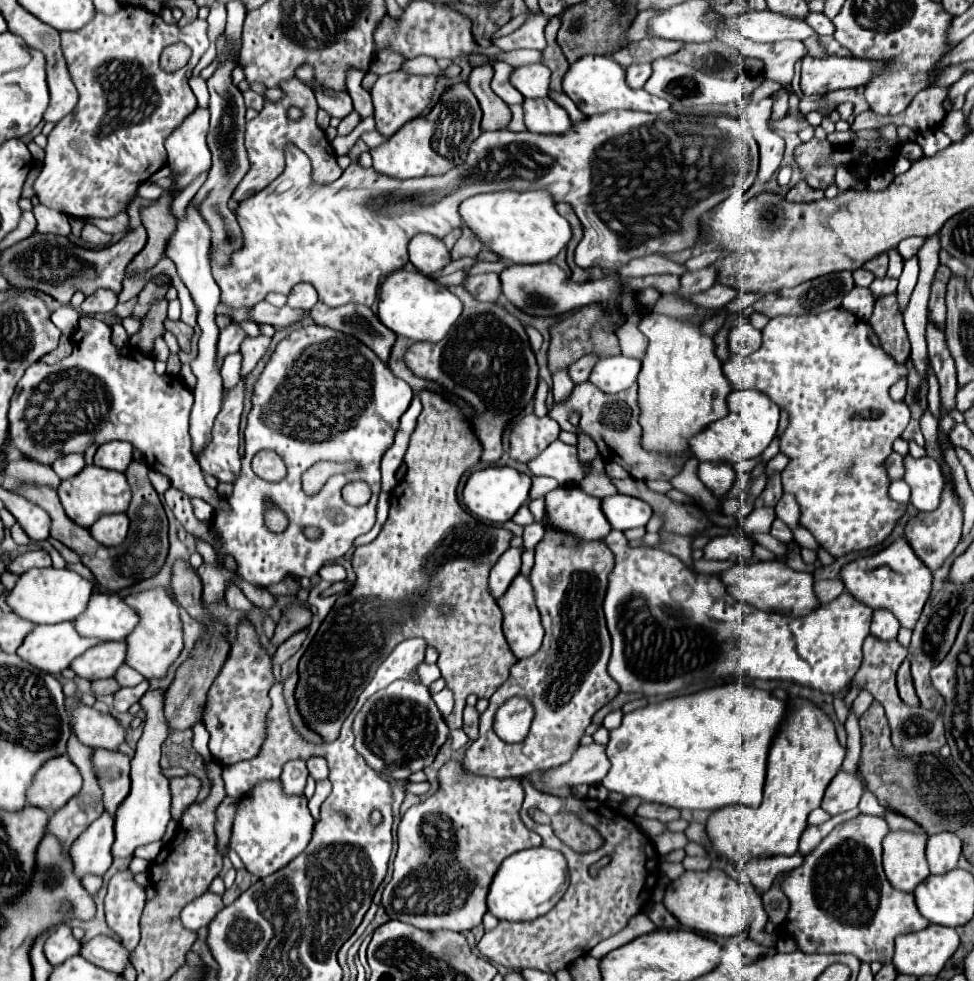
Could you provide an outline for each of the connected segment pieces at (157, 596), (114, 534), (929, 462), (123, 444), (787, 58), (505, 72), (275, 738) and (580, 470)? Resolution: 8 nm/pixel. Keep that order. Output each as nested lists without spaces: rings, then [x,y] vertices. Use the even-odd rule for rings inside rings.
[[[163,587],[131,593],[129,599],[125,597],[123,601],[139,615],[139,623],[137,623],[135,631],[131,631],[131,635],[125,639],[125,643],[127,643],[125,665],[133,667],[147,679],[165,677],[169,665],[177,659],[177,655],[183,649],[183,629],[181,629],[177,605],[173,603],[169,591]]]
[[[117,513],[117,515],[103,515],[101,519],[97,519],[93,523],[93,527],[89,531],[99,543],[111,547],[111,545],[119,545],[125,539],[127,529],[129,529],[127,515]]]
[[[907,455],[907,471],[903,477],[911,487],[911,505],[919,511],[935,511],[941,503],[945,489],[945,477],[939,463],[933,457],[913,459]]]
[[[127,441],[103,443],[93,457],[93,465],[103,469],[113,469],[119,473],[125,473],[131,461],[133,461],[133,447]]]
[[[733,29],[719,31],[717,37],[721,43],[735,47],[743,57],[761,59],[765,63],[765,77],[777,83],[793,79],[795,63],[805,57],[805,45],[799,41],[777,41],[777,43],[755,43],[741,37]]]
[[[497,61],[497,63],[493,65],[493,69],[495,69],[495,75],[493,75],[493,81],[491,81],[491,89],[493,89],[507,105],[517,105],[517,103],[521,103],[521,101],[523,101],[523,95],[521,95],[521,93],[511,85],[511,81],[509,81],[509,75],[511,75],[513,67],[507,65],[507,63],[503,63],[503,61]]]
[[[275,683],[269,691],[269,697],[271,697],[271,711],[269,711],[269,731],[267,731],[267,739],[261,747],[261,753],[255,757],[255,759],[249,759],[249,761],[239,761],[235,765],[227,765],[223,769],[223,781],[225,781],[225,789],[227,789],[227,795],[231,797],[243,797],[243,793],[247,793],[257,781],[263,781],[263,779],[275,779],[279,777],[281,769],[283,769],[283,757],[287,759],[287,729],[295,729],[291,719],[289,719],[289,711],[287,711],[287,703],[285,703],[285,697],[283,697],[283,683]]]
[[[563,441],[551,443],[537,459],[529,463],[533,475],[553,477],[561,487],[579,485],[585,477],[585,467],[577,457],[577,449],[573,445],[565,445]]]

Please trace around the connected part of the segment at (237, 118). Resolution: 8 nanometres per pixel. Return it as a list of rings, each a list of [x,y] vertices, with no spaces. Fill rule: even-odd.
[[[225,55],[223,65],[219,67],[221,71],[215,71],[215,75],[207,81],[209,85],[209,111],[211,111],[211,129],[207,135],[207,143],[209,143],[209,151],[213,155],[213,165],[211,165],[211,173],[209,179],[205,181],[205,185],[197,191],[195,201],[199,203],[199,209],[203,213],[203,217],[207,219],[207,223],[211,225],[211,243],[215,247],[215,259],[219,263],[225,263],[231,251],[237,251],[241,247],[241,227],[237,223],[237,217],[233,211],[229,211],[227,201],[231,197],[231,193],[235,191],[235,187],[239,185],[239,181],[243,179],[243,175],[247,173],[249,161],[247,161],[247,151],[243,145],[243,137],[245,137],[245,103],[243,103],[243,95],[241,91],[231,83],[231,69],[235,67],[233,59]]]

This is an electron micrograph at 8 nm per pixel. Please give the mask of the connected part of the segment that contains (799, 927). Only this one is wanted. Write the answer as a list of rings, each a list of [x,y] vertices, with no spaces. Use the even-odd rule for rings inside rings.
[[[857,815],[837,825],[823,841],[803,857],[803,865],[783,875],[781,889],[789,899],[789,911],[781,923],[781,931],[791,935],[797,949],[803,953],[851,953],[863,963],[891,963],[893,939],[901,933],[921,931],[929,925],[915,907],[911,893],[891,887],[881,865],[881,841],[889,833],[889,825],[881,817]]]

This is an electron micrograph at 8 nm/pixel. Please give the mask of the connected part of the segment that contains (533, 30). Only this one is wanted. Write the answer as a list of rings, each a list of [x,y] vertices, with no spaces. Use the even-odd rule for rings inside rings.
[[[529,11],[529,17],[525,23],[515,29],[511,35],[503,39],[495,39],[493,45],[497,45],[501,51],[513,51],[513,49],[545,49],[545,25],[549,23],[549,17],[541,11]]]

